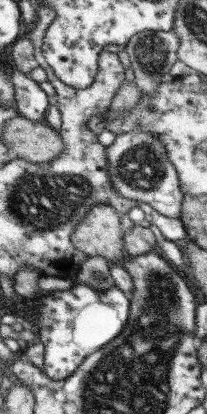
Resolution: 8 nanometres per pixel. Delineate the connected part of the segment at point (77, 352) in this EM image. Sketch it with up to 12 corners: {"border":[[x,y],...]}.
{"border":[[116,286],[41,292],[31,319],[54,380],[116,338],[129,298]]}

